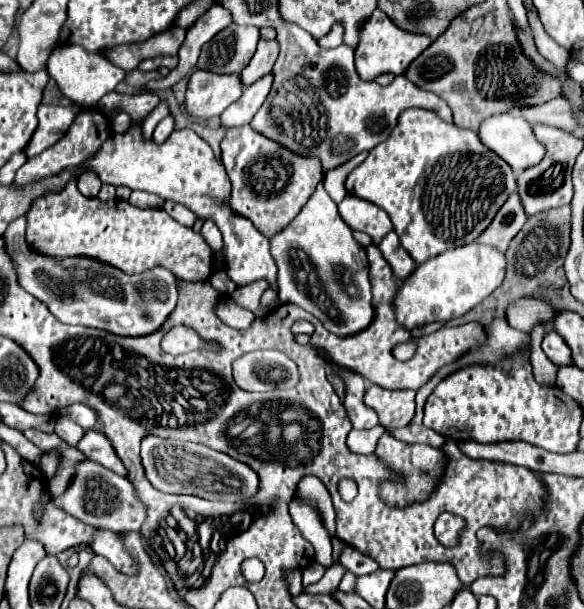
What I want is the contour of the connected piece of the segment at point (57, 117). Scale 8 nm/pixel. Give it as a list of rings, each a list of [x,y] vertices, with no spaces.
[[[40,104],[38,106],[40,124],[38,124],[36,132],[32,134],[32,140],[30,140],[30,144],[28,144],[28,148],[24,152],[26,154],[40,154],[46,148],[50,148],[54,142],[58,142],[60,136],[64,136],[64,132],[72,124],[76,108],[80,108],[80,106],[72,104],[72,106],[58,108],[58,106]]]

